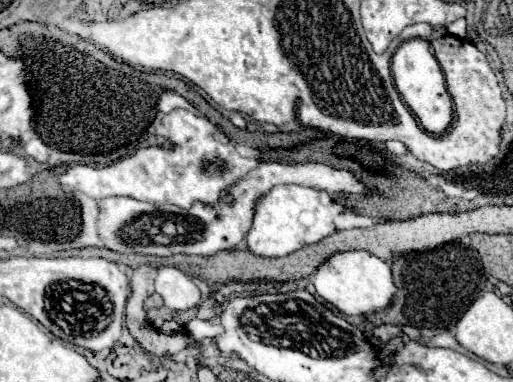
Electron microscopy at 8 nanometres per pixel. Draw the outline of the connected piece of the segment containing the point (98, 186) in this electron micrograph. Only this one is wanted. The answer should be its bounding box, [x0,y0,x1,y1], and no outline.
[64,91,260,209]

